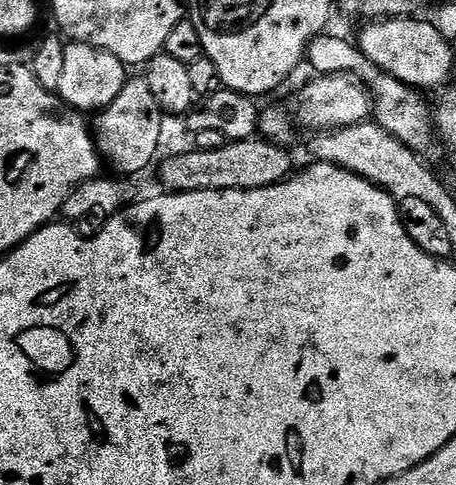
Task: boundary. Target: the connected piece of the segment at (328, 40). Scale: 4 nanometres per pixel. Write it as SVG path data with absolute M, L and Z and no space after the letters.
M323 33L309 45L307 60L318 75L327 73L348 74L368 88L373 99L373 120L377 125L391 132L399 141L421 156L431 153L437 140L435 137L435 118L432 109L423 100L424 95L412 86L403 84L367 58L358 45L353 45L330 33Z

